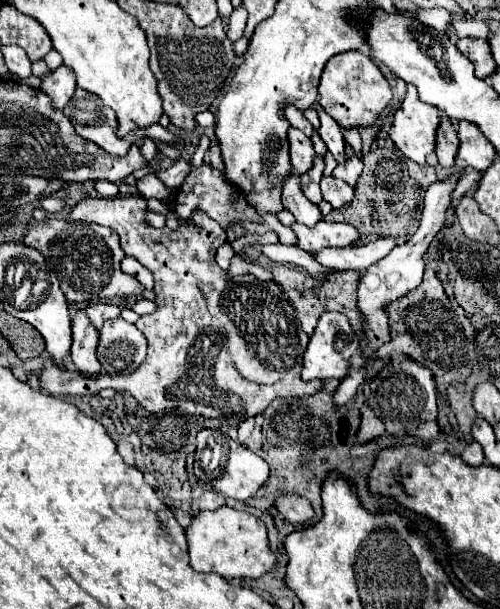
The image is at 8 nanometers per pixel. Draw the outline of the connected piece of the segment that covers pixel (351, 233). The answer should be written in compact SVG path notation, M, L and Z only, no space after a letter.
M327 220L317 222L313 228L293 222L291 230L297 236L297 246L303 248L305 252L317 252L327 246L343 248L359 238L359 232L353 226L343 222L327 222Z

